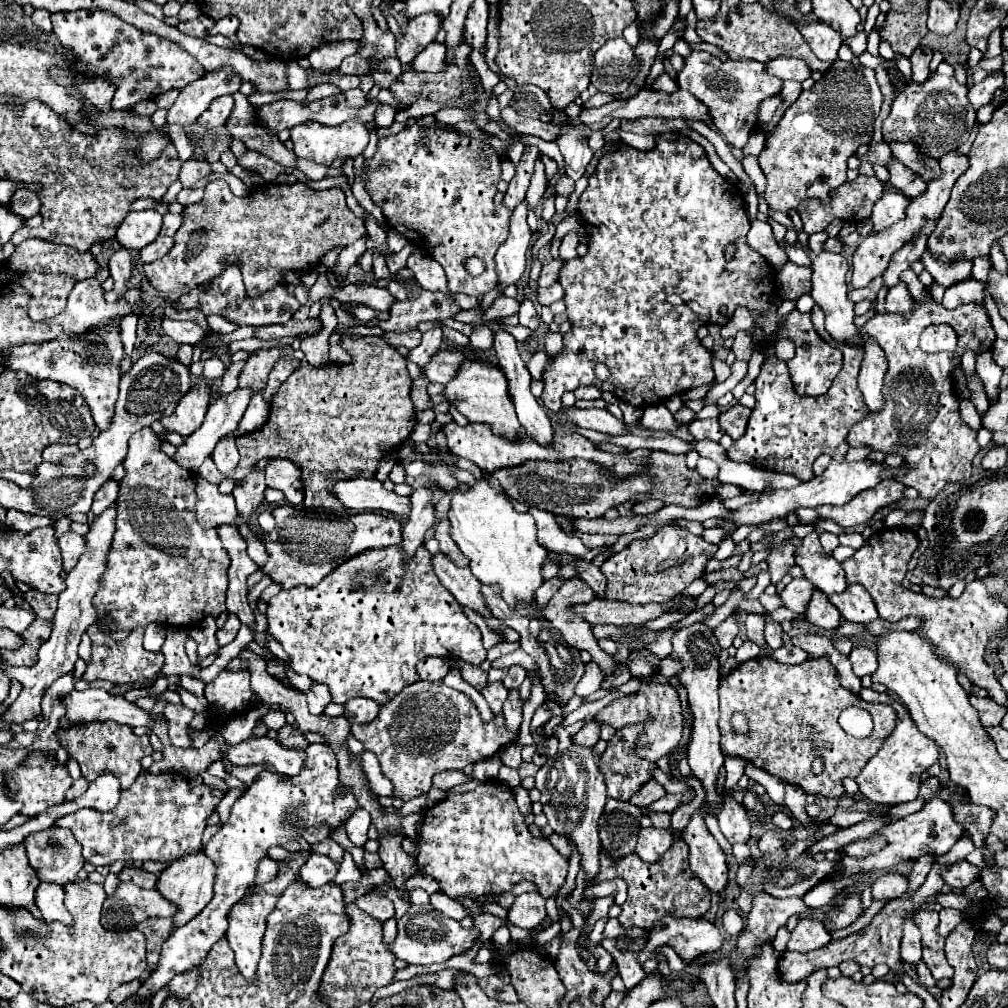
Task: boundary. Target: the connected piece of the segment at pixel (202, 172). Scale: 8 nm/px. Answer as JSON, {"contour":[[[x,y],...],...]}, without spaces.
{"contour":[[[185,161],[179,173],[179,181],[183,183],[183,187],[191,187],[195,181],[205,179],[211,175],[211,165],[207,161]]]}

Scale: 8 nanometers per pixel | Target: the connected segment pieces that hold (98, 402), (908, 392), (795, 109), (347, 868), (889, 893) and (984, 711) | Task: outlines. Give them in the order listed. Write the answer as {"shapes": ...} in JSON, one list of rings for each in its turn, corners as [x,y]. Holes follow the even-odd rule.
{"shapes":[[[[101,327],[101,331],[89,331],[89,335],[81,335],[81,339],[55,339],[53,343],[15,347],[5,355],[3,367],[9,371],[25,371],[35,379],[59,381],[77,389],[87,401],[97,427],[105,429],[114,415],[119,395],[121,357],[121,329],[109,331],[109,327]]],[[[929,299],[927,303],[917,301],[915,309],[907,315],[901,313],[877,313],[873,315],[867,323],[865,329],[869,331],[871,337],[875,337],[881,345],[881,349],[887,355],[889,369],[885,373],[883,381],[883,407],[879,411],[871,411],[865,419],[855,423],[849,429],[847,443],[849,447],[869,447],[871,451],[883,451],[883,453],[895,453],[903,455],[903,465],[907,467],[905,475],[897,475],[897,481],[903,481],[907,487],[915,487],[923,499],[933,499],[945,485],[947,479],[969,479],[971,475],[971,461],[979,451],[977,445],[977,433],[969,429],[961,415],[959,415],[959,399],[955,397],[955,381],[953,381],[953,371],[961,363],[961,355],[965,349],[971,349],[975,355],[989,351],[991,345],[995,343],[995,331],[991,327],[989,315],[981,303],[969,303],[961,305],[955,311],[947,311],[943,305],[939,305],[935,299]],[[933,323],[947,323],[955,329],[957,333],[957,351],[943,351],[943,353],[925,353],[919,349],[919,335],[925,327]]],[[[837,59],[823,73],[821,85],[803,90],[785,111],[777,129],[767,137],[769,147],[759,155],[759,165],[767,177],[763,197],[769,207],[787,213],[809,197],[819,197],[823,203],[829,203],[831,189],[847,181],[847,159],[855,155],[859,145],[871,141],[871,133],[865,129],[873,129],[879,107],[881,91],[875,81],[875,71]]],[[[345,851],[345,857],[343,857],[343,863],[337,871],[337,875],[331,879],[331,885],[341,885],[345,881],[357,881],[361,877],[361,871],[355,867],[355,861],[351,857],[349,851]]],[[[897,871],[883,873],[873,881],[873,899],[877,899],[877,901],[889,903],[889,901],[901,897],[905,891],[907,891],[907,877]]],[[[969,695],[969,701],[977,709],[979,721],[983,723],[983,727],[993,727],[993,725],[1001,723],[1001,719],[1005,715],[1005,707],[997,707],[987,697],[977,697],[977,695]]]]}

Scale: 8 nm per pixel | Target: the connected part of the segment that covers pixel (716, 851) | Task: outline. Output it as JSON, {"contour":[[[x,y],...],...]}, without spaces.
{"contour":[[[699,809],[691,815],[689,823],[681,831],[681,839],[689,845],[687,861],[693,875],[701,879],[709,891],[719,893],[727,885],[727,863],[719,843],[707,831],[705,819]]]}

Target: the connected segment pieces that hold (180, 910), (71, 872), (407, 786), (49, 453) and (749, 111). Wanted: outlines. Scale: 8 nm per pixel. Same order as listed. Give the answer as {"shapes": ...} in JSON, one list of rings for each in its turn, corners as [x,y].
{"shapes":[[[[203,851],[189,853],[179,861],[171,863],[159,875],[155,889],[177,907],[177,913],[173,915],[173,929],[179,929],[185,923],[189,923],[213,897],[213,863],[209,863],[209,857]]],[[[57,825],[27,835],[23,839],[23,845],[29,865],[45,883],[61,885],[73,881],[85,863],[81,845],[73,837],[73,833]]],[[[423,680],[407,685],[389,703],[381,705],[379,715],[371,723],[351,725],[351,733],[367,751],[377,755],[383,775],[395,787],[393,797],[403,801],[427,793],[435,773],[463,769],[465,765],[489,759],[517,739],[517,733],[507,731],[503,715],[495,715],[487,723],[465,693],[440,682]]],[[[49,445],[43,449],[43,461],[57,461],[61,459],[61,455],[69,455],[73,451],[77,451],[77,445]]],[[[691,51],[691,55],[685,57],[683,69],[677,73],[677,83],[709,109],[715,129],[735,149],[743,149],[749,135],[759,129],[759,103],[771,95],[777,95],[783,87],[781,79],[765,75],[763,63],[721,61],[719,57],[703,51]]]]}

